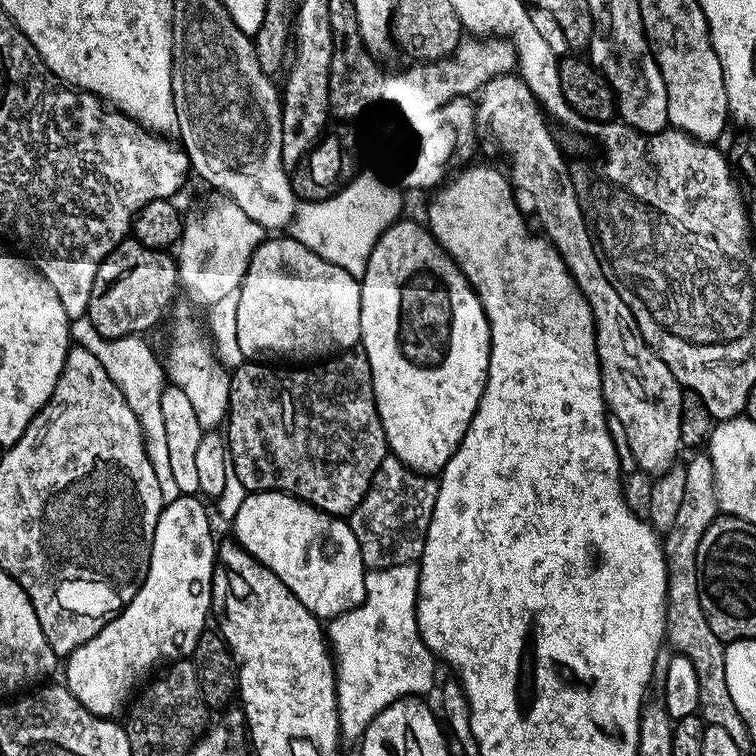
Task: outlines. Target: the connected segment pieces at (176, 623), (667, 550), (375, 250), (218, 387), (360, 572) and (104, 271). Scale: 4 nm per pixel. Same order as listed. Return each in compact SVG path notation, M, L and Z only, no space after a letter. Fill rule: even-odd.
M183 494L177 500L165 503L158 518L158 526L154 526L148 573L136 589L136 597L125 604L123 610L102 631L94 634L90 642L78 646L66 658L65 664L68 665L64 668L65 678L63 677L66 687L72 691L74 698L78 698L78 702L82 702L82 706L86 706L86 710L90 710L90 714L119 717L119 712L125 711L126 705L141 687L140 679L155 664L163 665L165 662L191 657L200 636L206 631L207 624L204 623L210 620L212 611L212 569L217 562L218 540L212 537L212 524L208 521L208 512L203 503L205 504L203 499Z
M692 454L686 460L686 491L682 498L682 507L678 510L678 518L674 526L663 537L664 557L666 558L666 574L668 575L668 605L666 606L666 622L668 631L666 640L676 647L679 655L690 658L694 670L698 674L698 690L700 691L699 715L703 716L705 725L722 726L722 730L730 733L735 745L745 750L753 747L754 741L746 730L746 722L742 722L742 714L738 714L738 706L734 706L734 698L730 698L730 690L726 690L726 658L725 641L719 640L710 630L710 622L706 622L706 614L702 610L700 597L700 575L696 559L698 558L698 542L702 542L702 534L716 520L720 512L718 494L716 493L714 465L707 454Z
M401 218L380 235L378 242L372 248L370 262L360 280L360 339L366 358L370 362L376 409L380 415L382 430L386 434L389 453L397 456L405 466L416 472L425 474L443 472L446 462L450 462L452 455L460 449L462 438L474 418L476 408L484 393L484 383L488 380L488 359L490 358L492 335L484 307L478 294L472 289L472 284L464 277L460 267L453 262L450 254L446 254L446 250L435 240L423 223L415 224L412 220Z
M180 316L172 324L172 341L168 344L168 380L183 390L192 403L198 426L216 430L225 423L230 402L230 378L218 361L217 355L206 346L200 334L202 324L192 316Z
M250 492L243 498L245 500L232 520L235 543L262 566L269 568L279 580L287 582L306 610L313 612L317 618L331 618L343 616L360 605L366 594L366 569L362 550L358 550L358 538L354 538L354 530L347 519L326 514L313 504L306 504L285 492Z
M126 238L123 240L115 250L111 252L111 254L106 257L104 261L98 266L98 274L94 278L94 290L90 290L90 302L88 303L88 314L87 318L90 322L94 322L94 330L98 330L98 334L102 334L108 340L117 340L118 338L122 338L123 336L135 336L137 334L147 333L147 328L152 328L156 323L159 322L160 319L163 318L164 315L167 314L168 311L172 308L172 299L176 296L176 288L178 290L178 285L181 283L180 281L180 272L177 268L177 261L173 259L167 251L160 251L158 249L150 249L146 246L142 245L133 238Z

